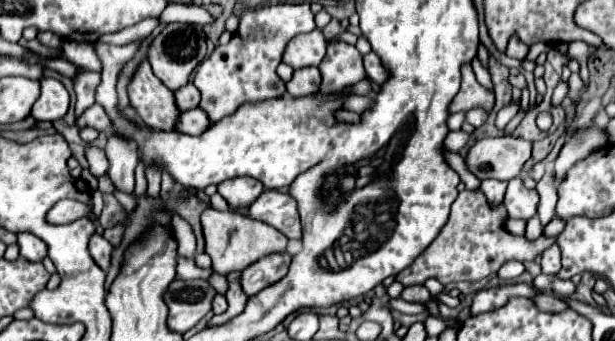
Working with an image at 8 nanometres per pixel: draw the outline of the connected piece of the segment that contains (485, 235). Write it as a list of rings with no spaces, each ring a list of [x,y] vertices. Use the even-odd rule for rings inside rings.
[[[481,189],[475,191],[461,191],[451,207],[451,217],[447,225],[441,229],[439,237],[425,249],[417,261],[401,271],[395,281],[399,281],[403,287],[411,285],[423,285],[427,279],[437,279],[439,283],[447,285],[453,281],[481,281],[487,277],[497,275],[499,267],[507,261],[533,261],[537,255],[541,255],[549,245],[555,245],[555,237],[541,235],[535,241],[529,241],[525,237],[517,237],[505,229],[505,221],[509,219],[505,205],[491,205],[481,193]]]

